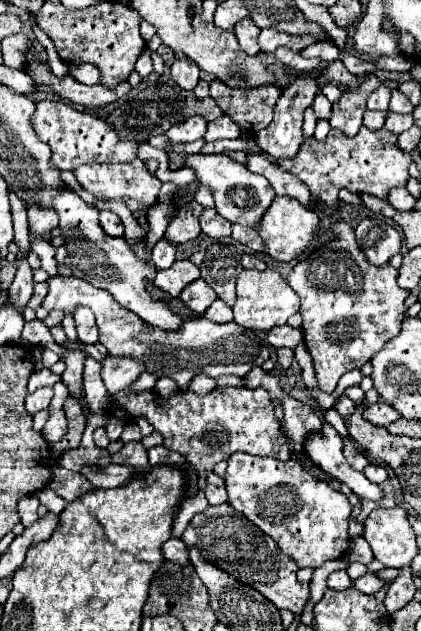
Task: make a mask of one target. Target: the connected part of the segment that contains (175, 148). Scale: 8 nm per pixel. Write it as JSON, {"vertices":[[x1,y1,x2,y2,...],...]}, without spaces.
{"vertices":[[203,139,193,141,193,143,187,143,187,145,185,145,185,143,171,143,171,141,169,141,169,145,167,145,169,169,171,169,171,171,181,169,181,167,185,165,185,159,187,159,189,155,193,155,193,153,199,153,203,145,205,145]]}

